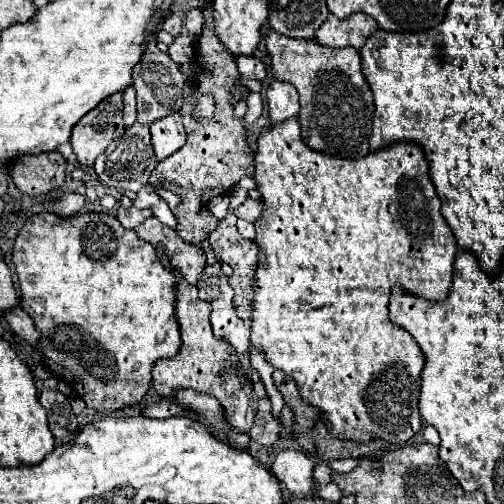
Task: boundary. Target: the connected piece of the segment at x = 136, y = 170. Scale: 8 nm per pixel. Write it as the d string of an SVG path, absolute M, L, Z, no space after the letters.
M136 122L116 142L112 142L112 146L104 154L100 154L96 158L94 170L96 170L96 174L104 186L138 192L140 188L144 188L148 184L148 178L150 178L152 170L156 168L156 164L158 164L158 160L156 160L154 150L152 150L150 128Z

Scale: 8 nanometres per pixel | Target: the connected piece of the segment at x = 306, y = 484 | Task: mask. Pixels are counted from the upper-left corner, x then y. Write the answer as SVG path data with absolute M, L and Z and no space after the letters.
M288 448L276 454L272 464L274 476L296 496L312 496L314 462L300 450Z

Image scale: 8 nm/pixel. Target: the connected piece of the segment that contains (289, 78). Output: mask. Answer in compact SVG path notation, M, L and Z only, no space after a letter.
M274 30L266 36L272 58L272 74L280 82L292 84L300 94L298 122L306 146L338 158L362 158L370 154L368 138L374 118L370 86L362 74L356 48L326 48L314 40L296 40Z

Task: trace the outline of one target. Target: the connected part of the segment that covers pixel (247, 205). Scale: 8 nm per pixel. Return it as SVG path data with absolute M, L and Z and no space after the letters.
M248 198L240 208L236 208L236 218L242 218L242 220L248 220L248 222L256 222L262 214L262 202L260 200L252 200Z

